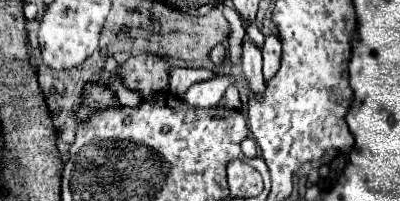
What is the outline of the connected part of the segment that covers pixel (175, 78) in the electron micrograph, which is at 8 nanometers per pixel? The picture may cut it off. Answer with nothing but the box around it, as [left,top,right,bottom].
[170,67,212,99]

